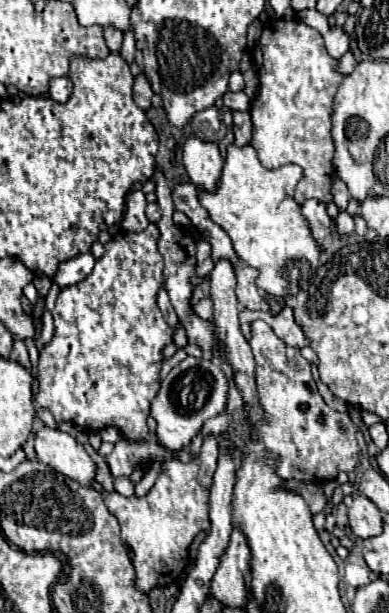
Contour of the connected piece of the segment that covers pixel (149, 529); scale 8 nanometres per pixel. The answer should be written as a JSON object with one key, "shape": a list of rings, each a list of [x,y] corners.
{"shape":[[[176,458],[168,460],[156,484],[144,498],[126,498],[118,492],[104,492],[104,502],[108,510],[118,518],[122,540],[134,552],[134,568],[136,568],[136,586],[142,592],[150,592],[154,586],[168,586],[184,571],[189,562],[189,547],[198,532],[210,530],[210,520],[206,512],[206,488],[202,488],[196,480],[198,464],[196,460],[184,464]]]}

